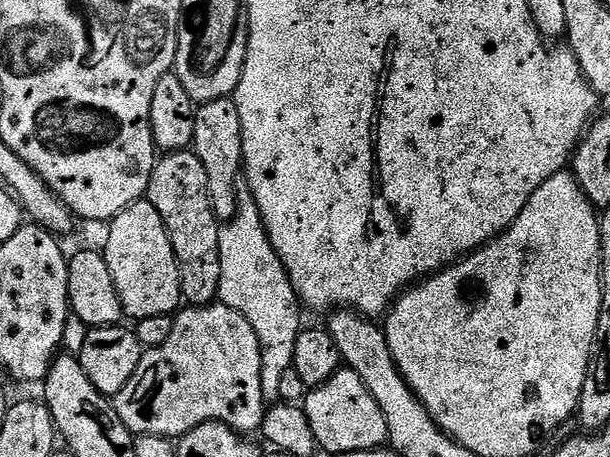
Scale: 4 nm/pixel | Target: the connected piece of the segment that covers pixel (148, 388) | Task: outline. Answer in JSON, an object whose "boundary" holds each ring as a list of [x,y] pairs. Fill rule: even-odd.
{"boundary":[[[212,302],[187,306],[173,319],[173,334],[161,346],[143,353],[133,378],[113,398],[121,422],[136,436],[178,438],[205,422],[228,424],[240,434],[258,433],[263,427],[265,405],[261,394],[261,347],[249,322],[229,306]]]}

